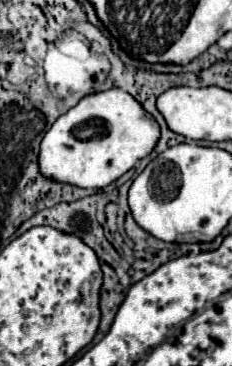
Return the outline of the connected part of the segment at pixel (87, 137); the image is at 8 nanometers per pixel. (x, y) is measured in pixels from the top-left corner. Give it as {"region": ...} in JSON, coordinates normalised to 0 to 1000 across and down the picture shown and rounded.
{"region":[[[470,243],[444,254],[375,260],[358,265],[315,298],[297,298],[280,314],[263,314],[228,347],[194,363],[177,385],[177,418],[168,418],[168,456],[194,484],[220,484],[263,500],[297,500],[323,511],[384,511],[384,516],[435,516],[513,489],[530,473],[547,473],[591,440],[634,429],[659,402],[677,396],[694,374],[685,336],[616,298],[616,287],[556,260],[530,243]]]}

